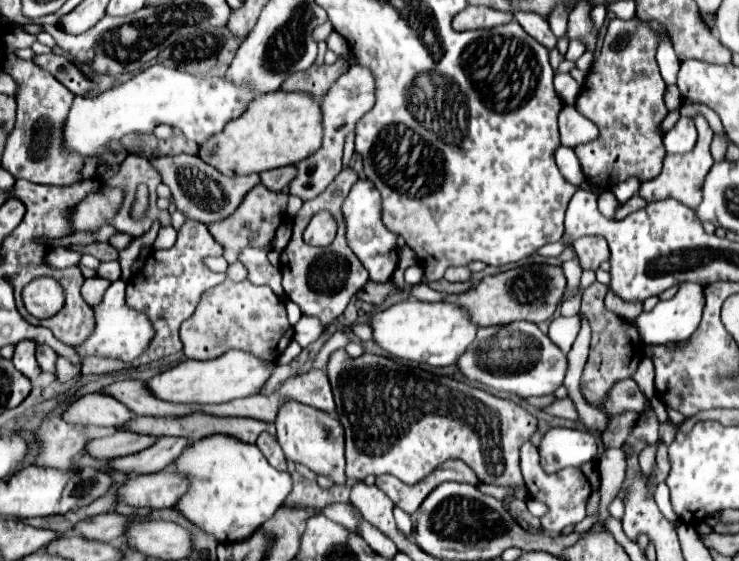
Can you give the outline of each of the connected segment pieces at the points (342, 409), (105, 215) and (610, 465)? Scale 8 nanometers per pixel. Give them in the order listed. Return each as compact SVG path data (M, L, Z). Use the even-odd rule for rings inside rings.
M336 350L330 356L330 364L328 364L328 378L332 384L332 392L334 392L334 400L336 400L336 412L338 412L338 420L342 422L344 430L346 430L346 476L356 482L364 480L364 476L380 476L380 474L392 474L396 478L400 478L406 484L414 484L424 480L428 474L432 474L432 470L436 470L442 462L450 460L450 458L460 458L462 462L466 462L476 476L480 478L480 482L484 484L496 484L496 486L522 486L522 474L520 474L520 462L518 462L518 450L522 446L522 442L526 442L536 430L538 430L538 418L534 414L530 414L528 410L524 410L520 404L512 402L510 398L500 398L494 396L482 388L474 388L468 386L464 382L458 382L454 378L448 376L436 376L432 372L426 372L422 368L414 368L414 366L404 366L400 362L394 362L392 358L384 358L384 356L374 356L374 354L362 354L360 358L350 358L344 350Z
M118 188L88 194L80 206L76 206L76 216L72 218L74 230L96 230L104 226L104 222L116 214L116 206L120 206L120 202L122 192Z
M606 448L600 462L598 470L602 476L600 484L600 518L606 518L606 506L612 502L612 498L620 492L622 482L624 482L624 472L626 472L626 454L622 448Z

